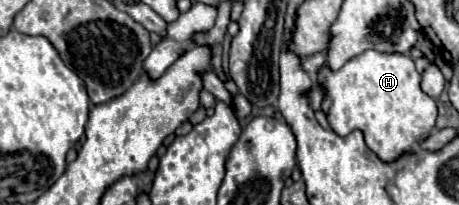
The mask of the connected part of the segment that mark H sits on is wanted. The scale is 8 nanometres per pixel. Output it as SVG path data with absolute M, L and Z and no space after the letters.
M368 50L350 58L340 70L322 66L316 74L324 88L322 112L330 128L338 136L348 136L352 130L362 130L366 144L380 160L396 160L404 152L412 152L416 140L424 140L436 124L436 102L420 88L420 74L408 54Z

